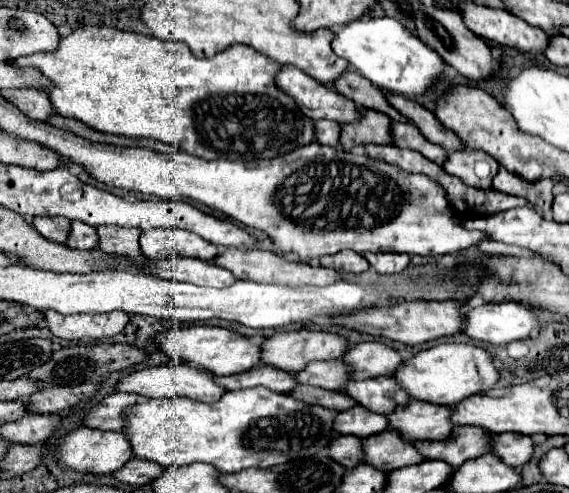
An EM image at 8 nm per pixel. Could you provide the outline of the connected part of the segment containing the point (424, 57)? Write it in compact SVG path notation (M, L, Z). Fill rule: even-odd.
M391 17L357 19L341 25L331 47L335 55L349 61L373 85L399 95L421 95L445 67L443 59L431 47L421 43L397 19Z

